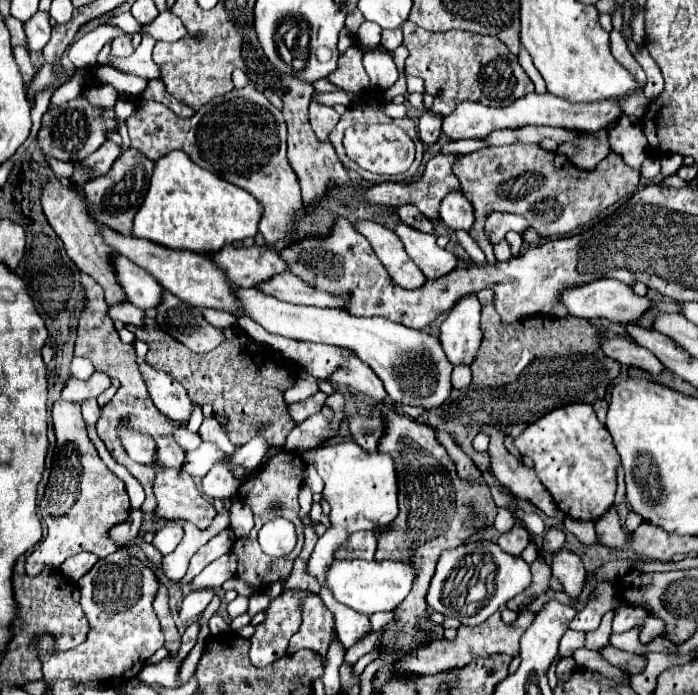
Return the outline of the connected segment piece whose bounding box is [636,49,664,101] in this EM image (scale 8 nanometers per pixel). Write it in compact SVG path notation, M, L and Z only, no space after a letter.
M640 49L640 53L636 55L636 61L640 63L640 67L644 69L648 81L644 87L644 95L649 101L656 99L662 91L664 91L664 79L662 79L662 73L660 69L656 67L654 59L650 59L648 51L646 49Z

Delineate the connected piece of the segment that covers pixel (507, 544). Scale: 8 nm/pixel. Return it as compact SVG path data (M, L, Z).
M518 523L510 531L502 533L500 539L498 539L500 549L510 553L510 555L520 555L522 549L526 547L526 543L528 543L528 531Z

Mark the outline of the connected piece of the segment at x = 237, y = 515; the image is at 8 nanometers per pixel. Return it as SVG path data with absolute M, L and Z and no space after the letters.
M242 501L232 503L232 507L230 507L230 519L232 519L230 525L232 525L236 537L246 537L246 535L252 531L252 527L254 527L252 511L250 511L250 507L248 507L246 503L242 503Z

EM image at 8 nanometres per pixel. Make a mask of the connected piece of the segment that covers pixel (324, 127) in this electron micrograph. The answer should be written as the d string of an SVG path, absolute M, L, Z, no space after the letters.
M310 103L308 115L310 115L310 125L320 141L328 139L330 131L336 127L336 123L340 119L340 115L332 107L326 107L320 103Z

